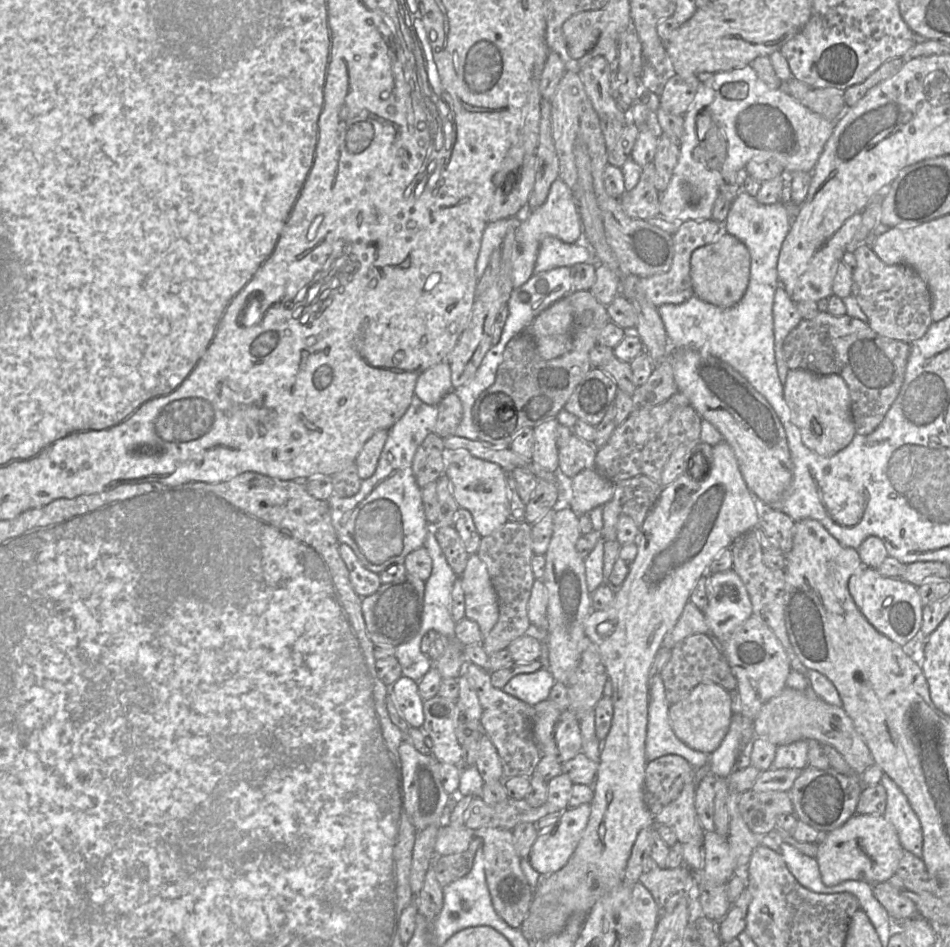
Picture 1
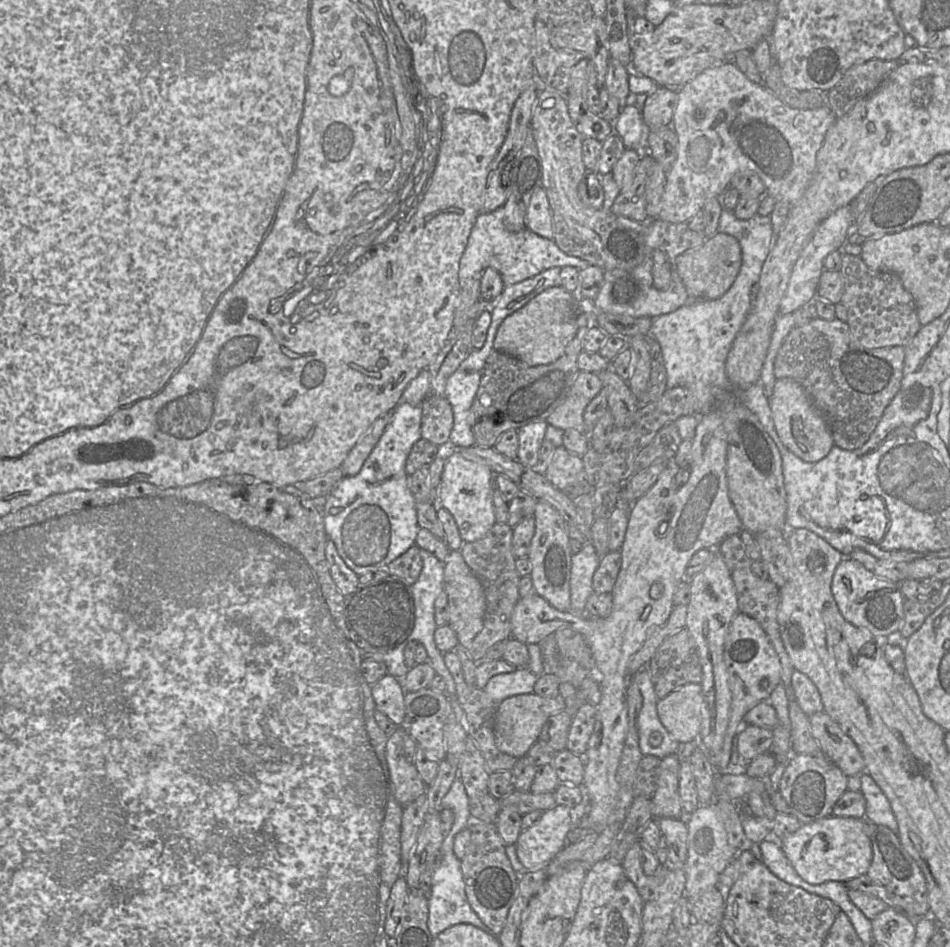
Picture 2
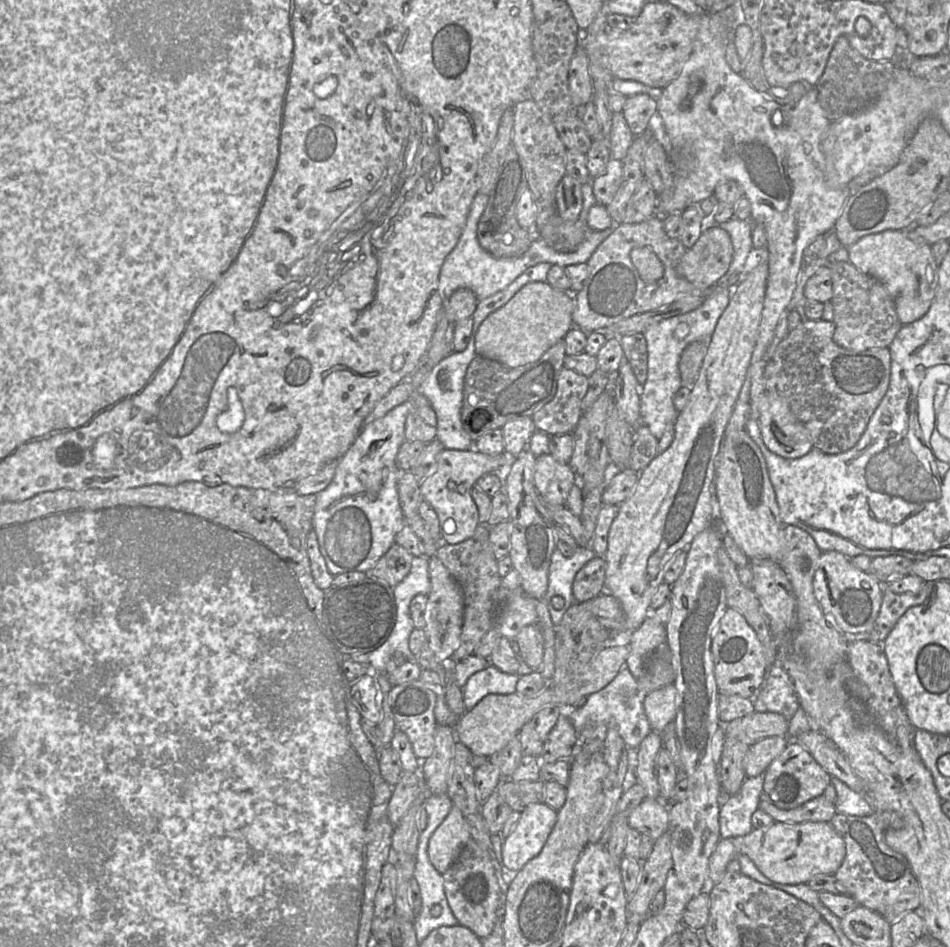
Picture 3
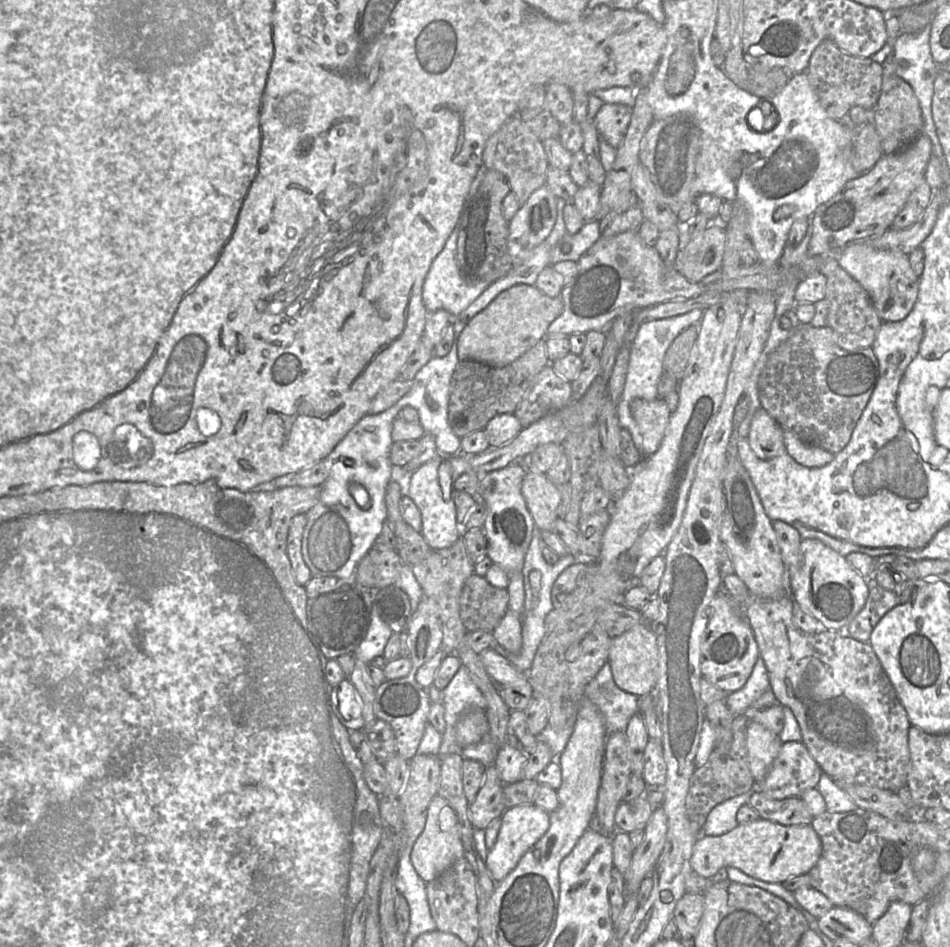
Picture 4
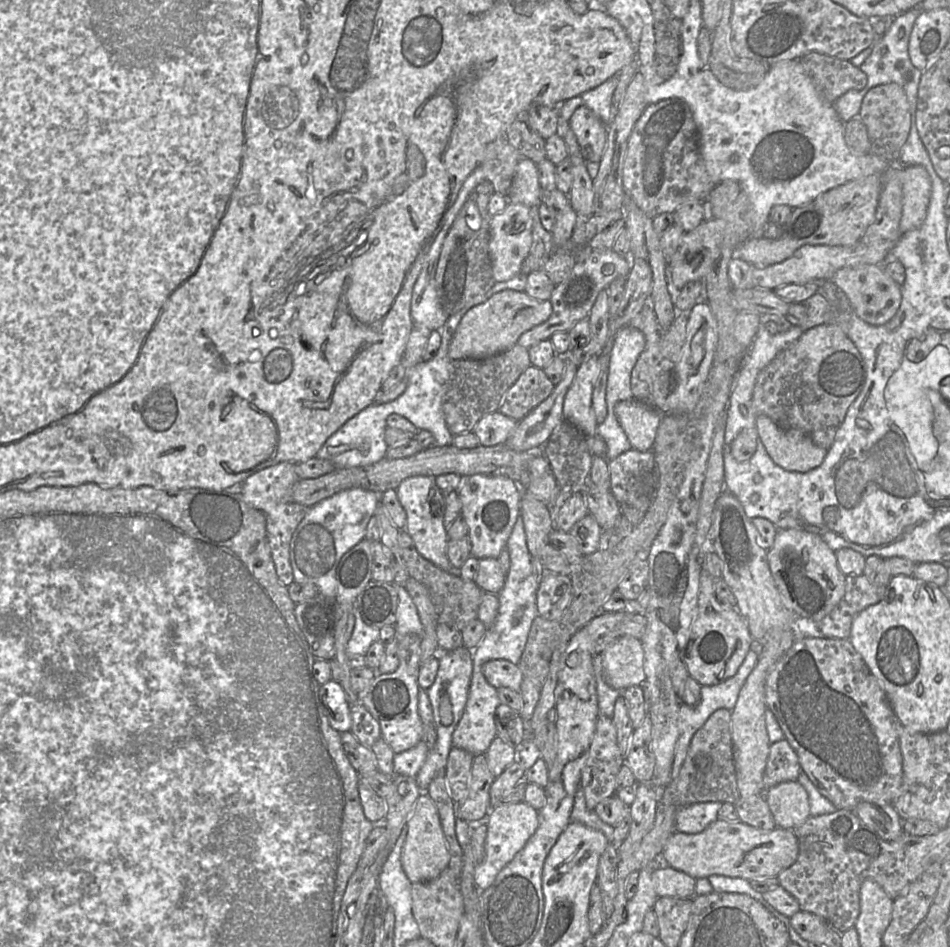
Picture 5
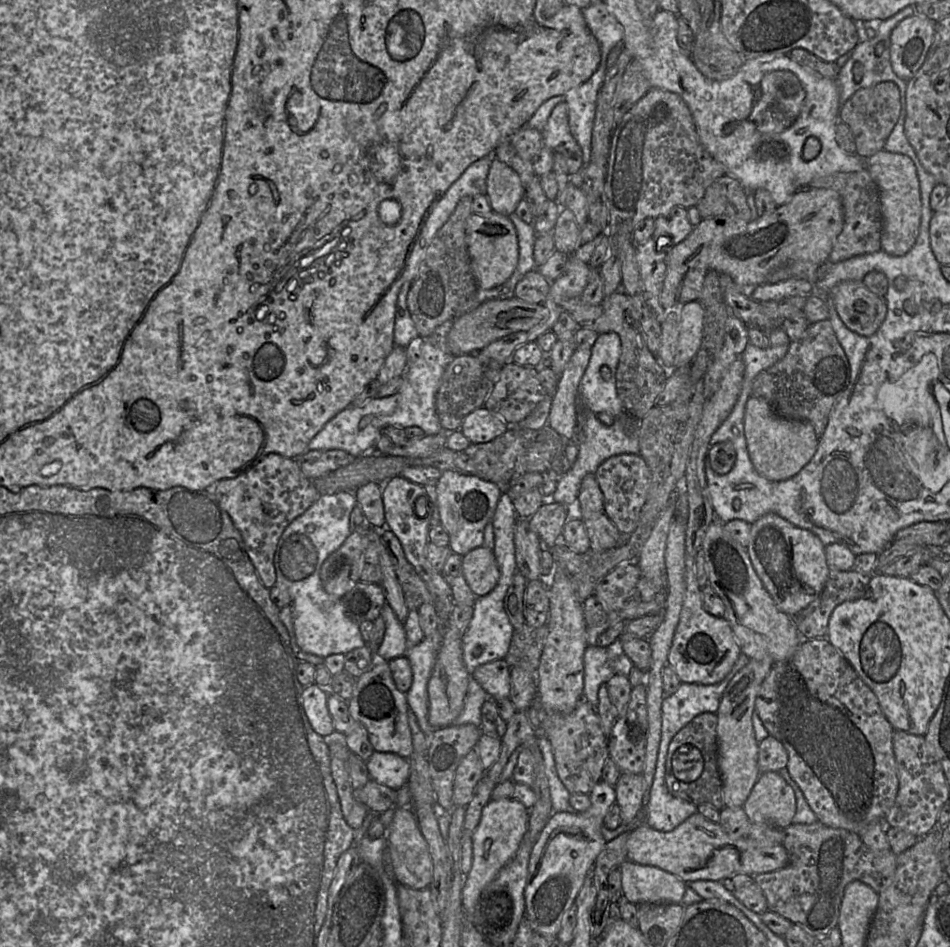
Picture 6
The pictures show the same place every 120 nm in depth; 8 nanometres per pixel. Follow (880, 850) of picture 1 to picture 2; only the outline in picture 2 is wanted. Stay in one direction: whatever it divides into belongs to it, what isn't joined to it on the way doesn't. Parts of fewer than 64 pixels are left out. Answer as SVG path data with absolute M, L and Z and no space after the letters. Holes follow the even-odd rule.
M830 816L802 824L794 833L778 842L799 876L810 884L829 881L846 882L865 875L872 860L872 847L864 831L868 820L863 818Z

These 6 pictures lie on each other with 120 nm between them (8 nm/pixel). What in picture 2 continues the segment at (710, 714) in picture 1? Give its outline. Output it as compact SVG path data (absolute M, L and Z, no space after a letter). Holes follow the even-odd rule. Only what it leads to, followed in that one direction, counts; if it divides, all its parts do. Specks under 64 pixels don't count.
M700 683L684 685L657 702L658 717L673 739L694 743L705 720Z

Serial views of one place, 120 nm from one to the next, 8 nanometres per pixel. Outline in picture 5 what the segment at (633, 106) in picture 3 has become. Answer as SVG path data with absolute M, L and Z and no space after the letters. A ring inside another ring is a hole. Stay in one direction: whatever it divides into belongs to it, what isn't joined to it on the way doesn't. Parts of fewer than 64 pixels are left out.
M582 105L574 111L569 126L585 162L599 162L607 143L608 124L603 123L591 109Z

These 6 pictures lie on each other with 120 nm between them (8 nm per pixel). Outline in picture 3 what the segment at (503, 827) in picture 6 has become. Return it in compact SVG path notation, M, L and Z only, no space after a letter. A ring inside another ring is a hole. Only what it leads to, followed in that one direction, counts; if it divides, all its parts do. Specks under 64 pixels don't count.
M531 804L520 812L514 829L503 839L502 865L519 871L540 854L558 819L550 806Z

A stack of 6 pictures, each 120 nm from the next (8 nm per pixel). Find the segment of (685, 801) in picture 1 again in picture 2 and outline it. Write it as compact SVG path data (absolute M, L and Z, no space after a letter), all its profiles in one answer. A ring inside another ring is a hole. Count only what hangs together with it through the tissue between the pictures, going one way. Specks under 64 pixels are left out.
M677 756L661 758L658 775L658 786L652 799L652 815L654 818L681 819L684 823L685 815L679 795L679 767Z

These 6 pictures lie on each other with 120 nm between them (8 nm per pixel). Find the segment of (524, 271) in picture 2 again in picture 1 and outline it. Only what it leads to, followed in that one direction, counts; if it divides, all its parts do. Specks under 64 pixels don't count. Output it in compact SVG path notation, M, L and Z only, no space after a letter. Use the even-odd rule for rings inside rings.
M523 217L501 219L487 223L481 240L481 248L476 262L476 275L478 279L483 275L492 253L500 248L510 227L518 227ZM546 236L540 243L534 273L591 262L596 262L596 259L592 249L584 241L565 243L555 237Z

